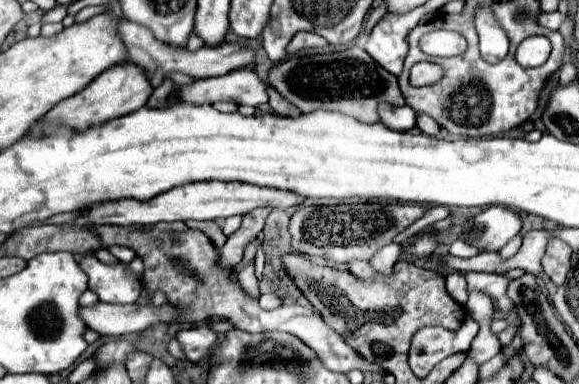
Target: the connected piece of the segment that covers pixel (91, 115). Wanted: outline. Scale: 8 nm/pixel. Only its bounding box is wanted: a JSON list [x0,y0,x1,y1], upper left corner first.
[46,62,152,132]

